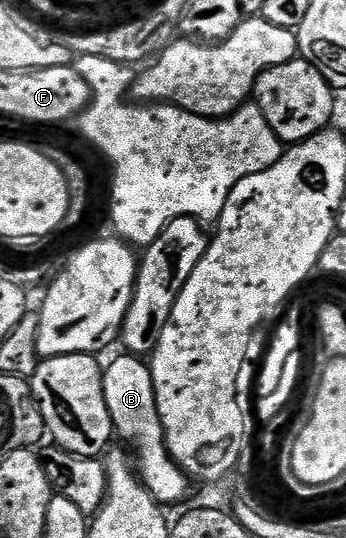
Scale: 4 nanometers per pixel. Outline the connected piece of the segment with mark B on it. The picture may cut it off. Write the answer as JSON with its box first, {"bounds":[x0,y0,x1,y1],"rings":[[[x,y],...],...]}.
{"bounds":[103,353,191,505],"rings":[[[121,353],[104,368],[103,397],[111,413],[114,432],[123,439],[135,458],[138,478],[153,498],[163,505],[181,500],[187,493],[191,481],[184,471],[174,462],[166,449],[165,430],[158,415],[155,401],[155,385],[150,364],[144,358]]]}

